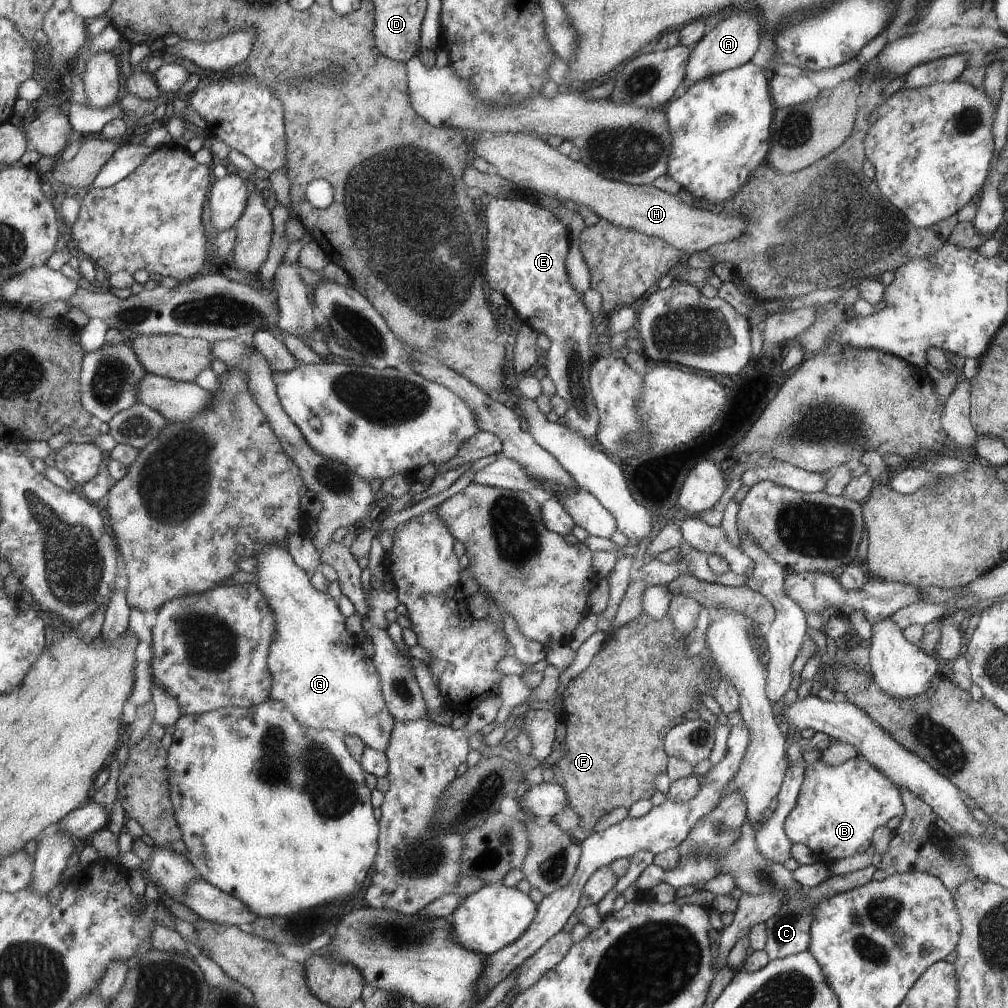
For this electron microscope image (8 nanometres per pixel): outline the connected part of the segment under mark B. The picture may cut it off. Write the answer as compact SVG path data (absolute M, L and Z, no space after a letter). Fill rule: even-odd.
M856 754L835 766L825 764L819 759L805 764L796 801L784 818L783 828L790 844L805 844L819 862L829 865L839 858L865 852L871 844L871 832L877 826L885 825L892 816L900 817L903 813L903 797L897 786L883 772Z

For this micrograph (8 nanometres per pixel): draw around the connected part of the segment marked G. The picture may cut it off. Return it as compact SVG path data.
M276 545L264 547L264 550L252 557L257 561L257 571L253 572L257 575L256 587L264 594L268 600L269 608L276 615L276 632L272 634L271 644L268 646L269 654L267 658L268 669L272 673L272 688L268 698L284 702L290 711L295 715L296 719L303 725L312 729L331 729L337 733L350 734L358 736L365 747L375 749L376 751L384 752L388 748L388 742L391 738L392 726L394 718L386 707L383 695L381 692L380 678L371 662L371 659L366 656L362 646L359 644L359 639L353 634L345 630L345 617L337 609L336 599L331 598L327 592L318 591L311 583L311 577L303 572L298 566L295 566L291 555L283 548Z

